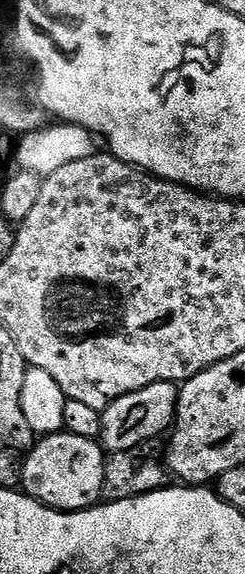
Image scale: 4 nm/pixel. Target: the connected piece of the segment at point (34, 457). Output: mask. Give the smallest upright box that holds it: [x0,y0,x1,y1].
[20,430,106,511]

